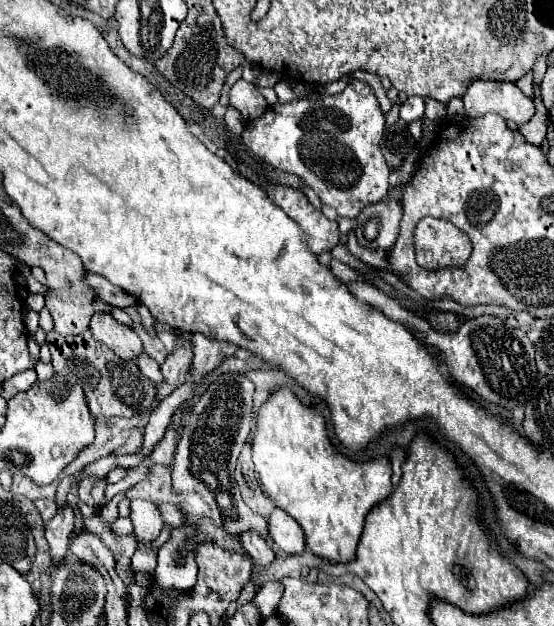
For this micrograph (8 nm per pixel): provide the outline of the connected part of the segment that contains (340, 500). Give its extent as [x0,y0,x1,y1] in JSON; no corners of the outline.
[252,388,394,564]

